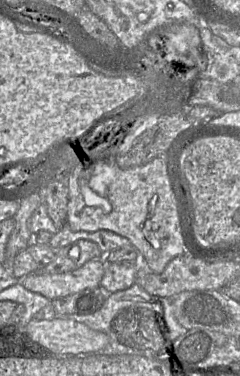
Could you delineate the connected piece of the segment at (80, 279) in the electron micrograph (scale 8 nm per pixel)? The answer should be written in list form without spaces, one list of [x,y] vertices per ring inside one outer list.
[[[105,259],[87,261],[80,268],[59,274],[32,273],[21,284],[29,291],[54,300],[69,296],[85,289],[100,287],[105,272]]]

